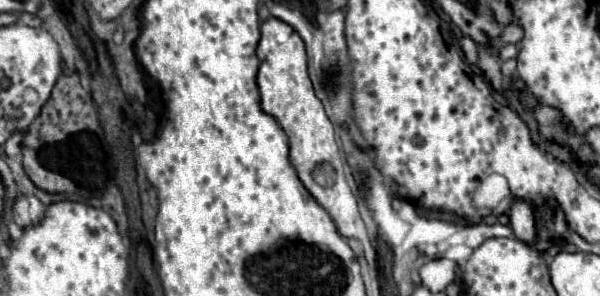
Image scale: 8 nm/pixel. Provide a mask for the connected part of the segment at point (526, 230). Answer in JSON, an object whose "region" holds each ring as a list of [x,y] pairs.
{"region":[[[515,199],[511,203],[509,221],[511,221],[511,227],[513,227],[517,239],[521,239],[525,243],[535,241],[535,219],[533,219],[533,211],[531,211],[527,201]]]}

